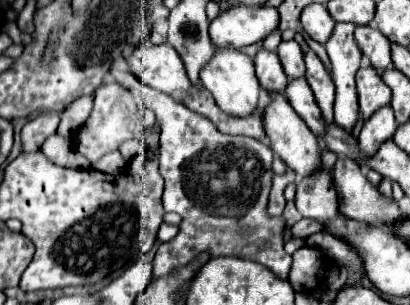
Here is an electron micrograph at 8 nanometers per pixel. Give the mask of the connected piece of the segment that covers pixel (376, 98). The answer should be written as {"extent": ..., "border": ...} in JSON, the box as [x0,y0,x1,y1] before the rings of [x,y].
{"extent":[356,66,390,120],"border":[[[362,66],[356,74],[358,102],[364,120],[368,120],[378,108],[390,104],[388,86],[382,82],[378,72],[372,72],[372,66]]]}

